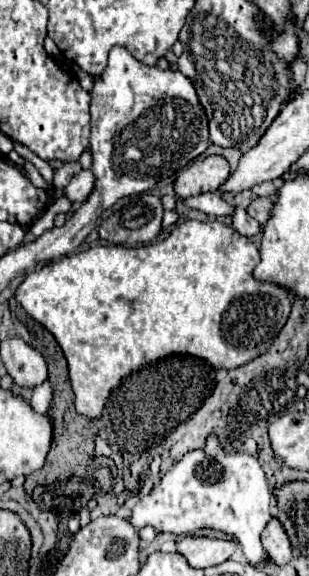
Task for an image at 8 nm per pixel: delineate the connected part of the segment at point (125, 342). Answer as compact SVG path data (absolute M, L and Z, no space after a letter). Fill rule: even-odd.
M186 220L186 222L178 224L168 238L164 238L162 242L156 242L156 244L138 246L138 248L126 248L126 246L114 246L114 244L112 246L96 246L96 248L88 248L84 252L66 256L58 262L50 262L42 270L32 272L18 286L16 300L34 320L38 320L42 326L46 326L54 334L58 346L62 348L66 362L68 362L68 370L70 370L72 390L74 390L74 396L76 396L76 412L80 416L86 416L86 418L100 418L102 410L106 406L106 400L110 398L110 392L116 386L120 386L120 380L124 380L132 372L142 370L144 366L148 366L156 360L162 360L162 358L168 358L168 356L194 356L194 358L208 362L216 370L218 368L234 370L234 368L250 362L254 356L264 354L288 320L292 296L288 294L288 290L280 290L278 286L272 286L272 284L266 284L266 282L256 282L252 278L252 270L258 262L260 262L258 248L252 244L252 240L240 236L234 228L222 224L220 220L214 220L214 222Z

